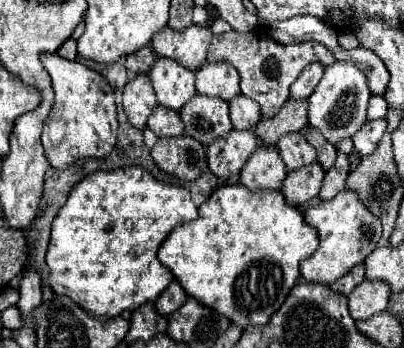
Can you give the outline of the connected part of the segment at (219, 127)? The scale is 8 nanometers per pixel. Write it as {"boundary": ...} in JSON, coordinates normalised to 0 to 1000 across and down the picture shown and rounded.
{"boundary":[[[480,273],[446,313],[446,336],[460,365],[455,382],[500,417],[520,417],[535,394],[559,394],[574,371],[564,296],[510,273]]]}

